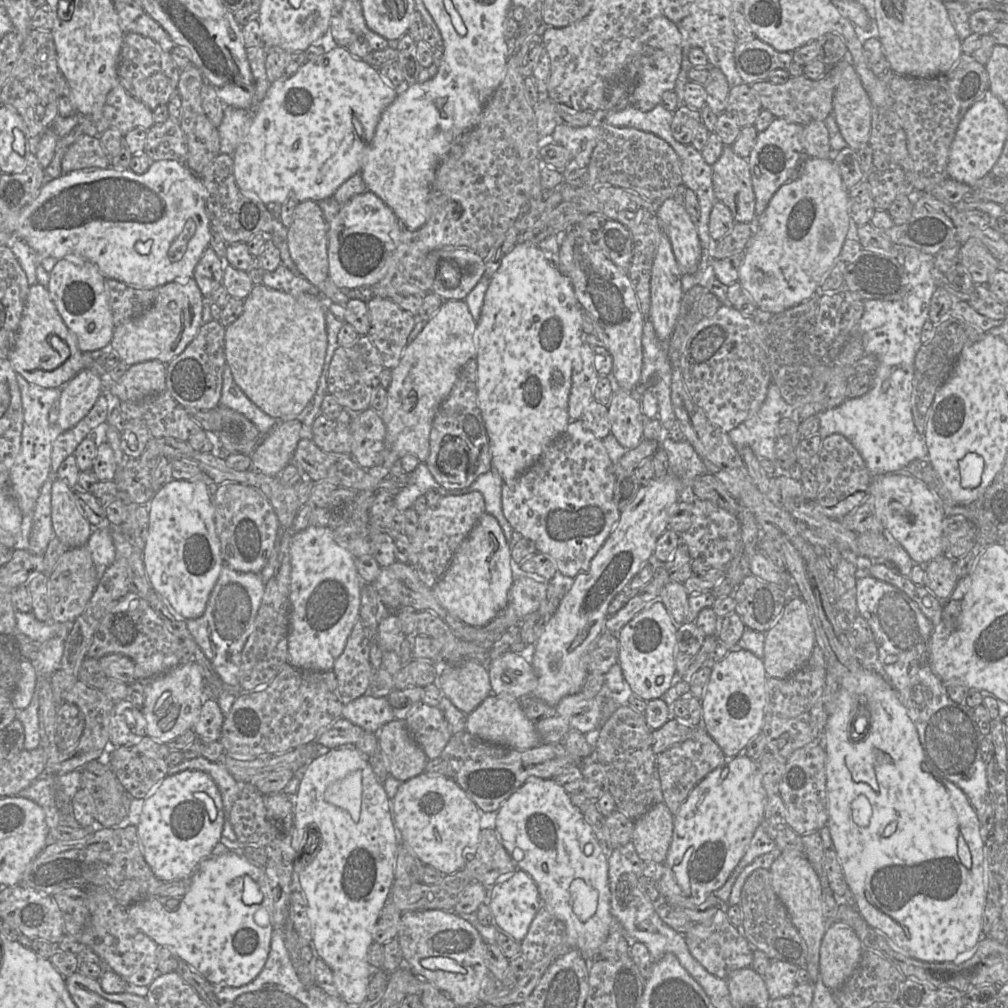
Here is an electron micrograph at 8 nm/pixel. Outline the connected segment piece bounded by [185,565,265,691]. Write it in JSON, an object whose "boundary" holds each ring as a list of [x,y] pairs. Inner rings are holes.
{"boundary":[[[226,565],[208,598],[204,613],[195,619],[186,619],[188,631],[211,662],[214,671],[227,684],[222,691],[239,691],[239,666],[247,638],[253,631],[255,618],[265,591],[259,573],[239,572]]]}

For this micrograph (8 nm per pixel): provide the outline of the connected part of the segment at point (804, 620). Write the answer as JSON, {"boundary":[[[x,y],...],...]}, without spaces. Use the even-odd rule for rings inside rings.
{"boundary":[[[802,598],[793,599],[787,603],[775,626],[765,633],[763,662],[767,676],[774,678],[790,677],[807,663],[815,643],[815,633],[807,605]]]}

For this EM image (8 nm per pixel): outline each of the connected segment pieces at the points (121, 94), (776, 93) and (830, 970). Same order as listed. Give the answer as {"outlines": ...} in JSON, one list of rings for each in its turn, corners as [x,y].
{"outlines":[[[[119,83],[108,93],[102,109],[102,116],[108,120],[110,127],[117,129],[123,136],[136,127],[149,129],[155,124],[153,111],[131,96]]],[[[829,68],[827,73],[818,80],[811,80],[804,75],[792,77],[782,84],[774,84],[767,80],[758,81],[750,84],[753,93],[756,95],[761,103],[763,109],[770,111],[774,117],[783,118],[790,123],[796,123],[799,125],[807,125],[812,121],[824,121],[826,117],[833,112],[833,96],[834,96],[834,83],[832,76],[829,73]]],[[[829,924],[820,946],[820,978],[830,990],[837,990],[853,974],[864,947],[846,924]]]]}

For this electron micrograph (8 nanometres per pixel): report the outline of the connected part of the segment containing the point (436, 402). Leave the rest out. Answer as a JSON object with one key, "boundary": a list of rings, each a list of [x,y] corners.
{"boundary":[[[444,300],[417,337],[405,347],[399,364],[392,369],[391,383],[386,388],[387,403],[380,415],[386,427],[384,449],[377,455],[374,465],[365,469],[351,517],[357,534],[368,534],[376,488],[390,475],[392,467],[406,454],[417,456],[421,463],[426,462],[430,432],[438,408],[450,394],[460,369],[469,359],[476,357],[476,326],[464,300]]]}

